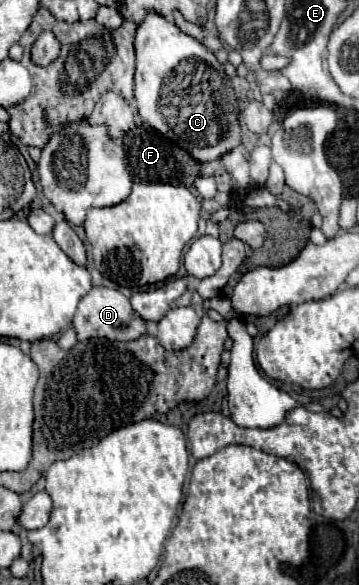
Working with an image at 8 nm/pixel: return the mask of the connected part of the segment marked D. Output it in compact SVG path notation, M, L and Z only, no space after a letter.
M94 287L86 297L80 299L78 313L72 321L78 341L88 341L92 337L106 337L110 341L132 341L146 333L146 323L134 315L130 301L116 289Z

